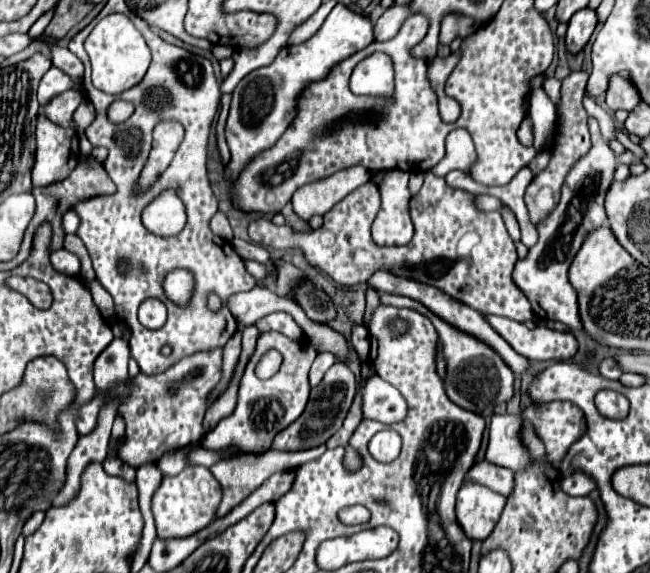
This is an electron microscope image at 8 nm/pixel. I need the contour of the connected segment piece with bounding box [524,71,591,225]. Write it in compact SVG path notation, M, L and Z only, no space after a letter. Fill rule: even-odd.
M574 71L574 73L570 73L570 75L562 81L562 103L560 103L560 109L562 109L564 123L562 123L562 127L560 127L560 131L558 131L558 135L556 135L556 139L554 139L554 145L552 145L552 149L550 149L550 151L552 151L552 159L550 159L548 169L542 171L542 173L528 185L526 197L524 197L524 199L526 199L526 205L528 205L528 211L530 211L530 219L532 219L534 225L546 217L546 213L538 211L536 205L534 205L536 193L538 193L542 187L550 187L552 193L554 193L554 199L558 201L555 191L561 189L568 171L572 169L572 165L574 165L576 161L580 161L580 157L584 157L584 155L590 151L591 138L590 133L588 133L588 125L586 125L588 115L586 115L584 107L582 107L582 97L584 97L584 93L586 93L586 81L588 81L588 73L584 73L584 71Z

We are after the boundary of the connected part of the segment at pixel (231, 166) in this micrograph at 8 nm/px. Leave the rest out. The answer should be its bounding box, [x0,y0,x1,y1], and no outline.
[226,5,374,177]

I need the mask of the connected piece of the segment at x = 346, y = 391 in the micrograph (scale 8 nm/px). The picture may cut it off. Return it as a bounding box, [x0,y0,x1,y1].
[272,363,356,451]

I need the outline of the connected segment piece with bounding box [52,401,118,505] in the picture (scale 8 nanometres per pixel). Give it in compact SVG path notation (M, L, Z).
M108 401L102 409L100 409L100 417L98 417L98 427L94 433L80 437L76 447L74 447L74 457L68 459L68 467L66 467L66 481L62 485L62 491L56 493L56 497L52 499L54 505L62 505L66 503L68 497L74 495L74 491L78 491L78 481L82 475L82 469L92 463L92 461L104 461L108 457L108 439L110 439L110 429L116 417L116 401Z

